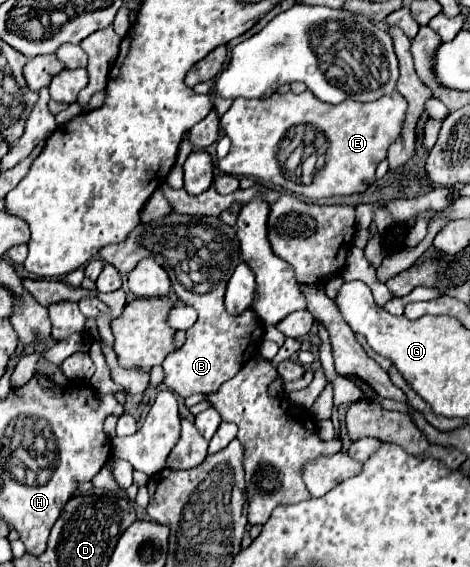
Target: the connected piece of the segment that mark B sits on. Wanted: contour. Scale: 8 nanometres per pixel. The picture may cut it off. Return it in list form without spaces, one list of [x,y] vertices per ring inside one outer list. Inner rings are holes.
[[[170,214],[162,220],[154,220],[150,224],[140,224],[130,232],[130,236],[120,244],[110,244],[100,250],[100,258],[112,266],[116,266],[118,272],[128,274],[136,268],[136,264],[144,258],[154,258],[170,276],[172,288],[184,304],[190,304],[198,312],[198,320],[192,328],[186,330],[186,342],[182,348],[170,352],[166,360],[162,362],[164,368],[164,384],[176,392],[182,398],[188,398],[192,394],[214,394],[218,388],[234,378],[238,374],[238,368],[246,364],[246,360],[254,360],[260,352],[260,344],[264,340],[264,328],[258,320],[258,316],[248,308],[246,312],[238,316],[230,316],[224,308],[224,292],[228,278],[232,276],[234,268],[240,264],[240,252],[238,252],[238,236],[232,226],[226,226],[220,222],[220,218],[192,218],[184,214]]]

